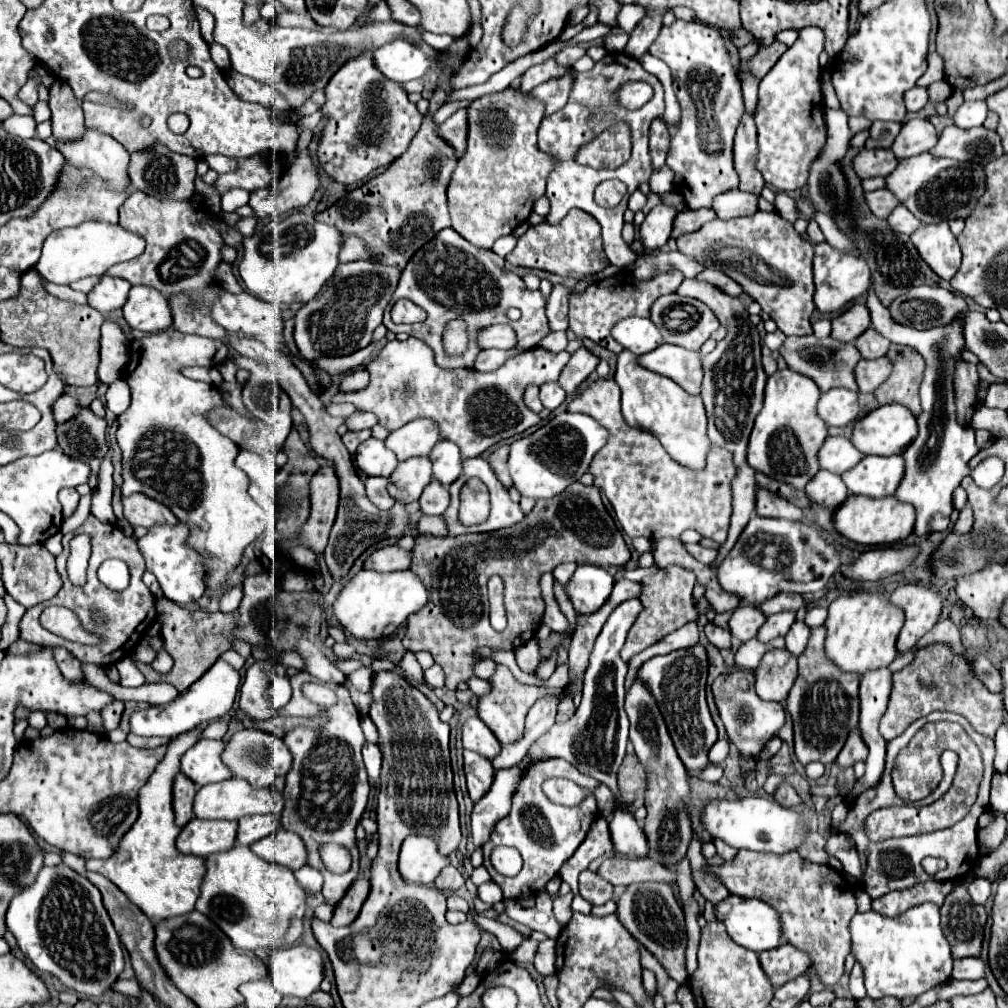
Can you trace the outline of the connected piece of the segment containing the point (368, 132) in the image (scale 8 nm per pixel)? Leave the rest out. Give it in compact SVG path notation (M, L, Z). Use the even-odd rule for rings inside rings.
M375 49L363 51L361 55L345 61L339 71L329 79L325 93L327 93L327 103L321 107L329 115L329 123L323 129L323 137L319 141L319 163L323 169L339 183L351 185L357 181L363 181L367 175L373 171L383 171L389 167L395 159L399 159L405 149L409 147L413 135L419 131L419 125L423 121L423 115L419 113L417 105L409 101L407 91L377 71L377 65L373 65L373 53Z

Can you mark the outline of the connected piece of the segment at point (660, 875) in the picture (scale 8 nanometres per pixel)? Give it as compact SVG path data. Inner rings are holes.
M611 857L601 863L597 873L613 885L629 885L639 881L663 881L671 885L677 881L677 871L657 863L655 859Z

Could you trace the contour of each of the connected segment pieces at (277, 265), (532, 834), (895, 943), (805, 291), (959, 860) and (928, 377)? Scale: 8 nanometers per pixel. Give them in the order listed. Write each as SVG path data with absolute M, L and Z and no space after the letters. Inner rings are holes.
M293 213L285 221L273 221L253 237L243 239L245 255L239 265L241 285L269 303L307 303L335 273L343 233L333 225L319 223L315 215Z
M555 757L555 759L531 759L529 761L529 767L521 775L517 791L513 795L513 805L511 805L509 815L493 827L489 841L483 845L483 855L485 855L483 865L491 873L493 881L501 887L505 899L519 899L521 895L531 895L531 893L537 893L541 887L545 887L547 881L551 881L559 873L561 865L581 845L581 841L585 839L591 823L597 819L597 799L595 799L593 793L587 795L587 799L577 807L565 807L565 805L559 805L559 803L553 803L551 799L547 799L547 795L543 793L541 787L551 777L571 779L577 785L589 789L589 791L595 791L601 785L601 783L597 783L597 779L577 771L577 767L573 767L565 759ZM497 845L515 847L521 853L523 869L519 871L517 877L499 875L493 869L493 865L489 861L489 855Z
M923 903L899 917L885 917L875 911L855 913L851 919L853 953L863 961L865 987L869 997L921 995L951 977L953 957L941 931L939 907Z
M758 210L754 215L751 215L751 217L739 217L739 219L731 219L731 221L711 221L711 223L707 223L705 227L701 227L699 231L695 231L693 235L687 235L687 255L693 255L695 259L699 259L701 263L705 263L707 267L711 265L711 267L721 269L721 271L725 271L731 279L735 279L735 281L743 287L743 291L745 291L747 295L751 295L751 297L761 305L761 309L763 309L767 315L771 315L771 319L775 321L779 330L789 331L789 327L791 327L791 329L813 331L812 325L811 329L807 329L807 321L809 321L809 317L811 317L811 313L813 313L813 309L815 309L815 303L813 303L813 269L811 269L813 245L807 243L799 233L795 233L791 221L783 219L783 217L781 217L776 211L769 213Z
M935 711L935 713L929 713L927 717L921 717L917 719L915 723L911 723L909 729L905 729L899 737L891 739L887 743L887 765L889 769L885 771L883 779L881 779L881 785L863 793L857 803L851 805L849 809L849 815L847 815L847 821L841 825L841 833L847 833L849 837L853 837L855 841L855 847L859 853L863 853L867 857L867 867L865 867L865 879L863 879L863 889L871 895L871 899L877 899L877 897L883 897L887 895L889 891L897 891L897 889L909 889L917 883L925 883L929 879L935 879L935 881L955 881L957 877L961 877L965 871L969 873L973 869L973 863L975 859L979 859L979 845L977 845L977 829L979 816L987 811L989 806L989 796L991 789L991 777L993 777L993 757L995 757L995 745L993 745L993 739L977 733L971 723L963 717L963 715L957 715L957 713L941 713L941 711ZM931 721L955 721L959 723L961 727L965 727L967 735L975 741L975 745L979 747L981 751L981 757L983 757L983 765L985 765L985 773L983 773L983 779L981 779L981 785L979 785L979 791L977 801L972 805L969 813L959 821L955 823L953 827L949 829L943 829L943 831L933 831L933 833L927 833L927 835L915 835L915 837L893 837L893 839L885 839L881 843L873 843L865 831L865 819L877 811L877 809L885 809L887 805L915 805L915 803L905 803L903 799L897 799L897 793L893 791L893 781L891 781L891 769L893 769L893 759L897 757L897 751L901 751L901 747L907 747L909 741L913 739L913 735L925 725L925 723L931 723ZM927 855L933 855L933 857L943 857L947 861L947 869L945 871L937 871L935 877L929 877L923 867L921 867L921 859L927 857Z
M873 285L869 289L867 307L871 311L871 325L881 335L885 335L891 343L911 345L915 351L919 351L925 359L925 373L921 381L921 407L923 413L919 415L919 435L917 439L903 451L905 457L905 477L897 489L897 499L911 503L917 511L915 521L915 533L923 535L929 531L927 521L933 513L951 515L953 513L953 491L959 487L961 479L969 475L969 459L979 453L979 447L975 443L975 431L965 429L957 423L957 407L955 407L955 387L953 387L953 375L955 367L961 361L961 353L965 349L965 337L963 337L963 323L955 317L945 327L933 327L925 331L917 331L913 327L905 327L899 323L893 323L887 307L881 305L881 301L873 293Z

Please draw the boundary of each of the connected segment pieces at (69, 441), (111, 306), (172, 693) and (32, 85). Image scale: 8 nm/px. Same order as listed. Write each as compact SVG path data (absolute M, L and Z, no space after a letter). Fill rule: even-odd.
M83 407L81 415L63 425L57 425L59 447L69 457L85 463L91 459L103 459L107 453L105 427L105 419L95 417L91 409Z
M105 275L89 293L89 305L101 313L121 309L127 301L129 289L131 289L131 283L125 283L125 279Z
M111 683L109 693L115 699L133 699L133 701L145 701L149 705L163 705L169 703L171 699L175 699L179 694L178 691L168 683L155 683L149 685L141 685L137 689L125 689L121 685Z
M29 77L27 83L25 83L19 90L19 93L17 93L17 97L19 97L23 103L27 103L29 107L33 107L33 105L37 103L37 99L39 99L39 95L37 95L37 81L35 81L33 77Z

